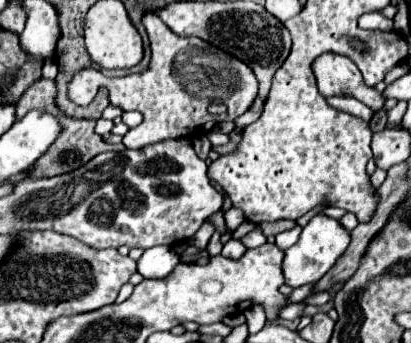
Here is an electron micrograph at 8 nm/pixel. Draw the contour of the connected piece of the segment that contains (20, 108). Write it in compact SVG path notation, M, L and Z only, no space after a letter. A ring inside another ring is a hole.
M39 78L19 98L19 102L17 102L17 120L23 118L29 110L43 110L43 112L51 112L51 114L61 112L55 104L55 96L57 96L55 80Z

